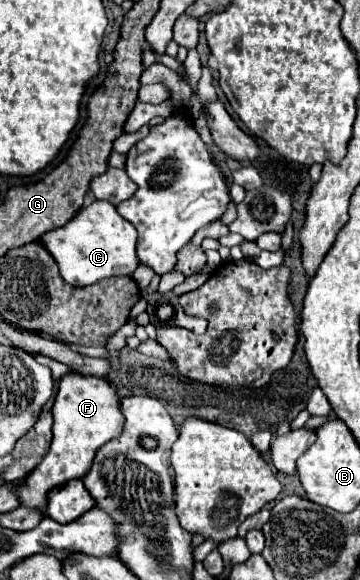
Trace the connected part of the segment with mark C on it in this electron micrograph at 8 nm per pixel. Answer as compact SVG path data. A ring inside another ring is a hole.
M103 200L83 206L65 226L45 232L39 240L57 260L63 280L73 286L91 286L105 278L131 276L139 266L137 230L117 214L113 204Z

